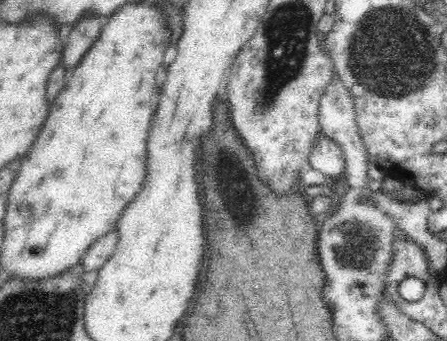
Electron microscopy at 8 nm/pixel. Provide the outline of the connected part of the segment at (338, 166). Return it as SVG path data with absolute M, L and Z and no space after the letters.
M320 134L314 142L308 158L311 167L326 177L338 177L343 174L345 156L343 150L331 138Z

